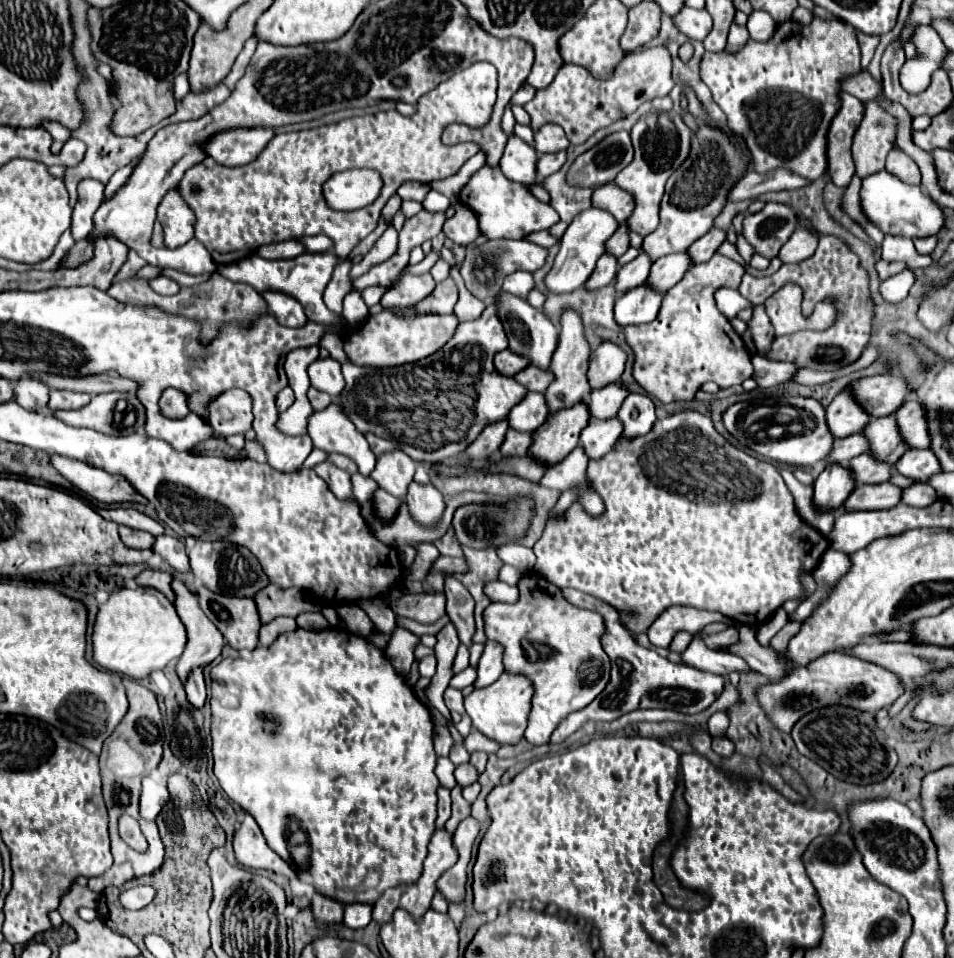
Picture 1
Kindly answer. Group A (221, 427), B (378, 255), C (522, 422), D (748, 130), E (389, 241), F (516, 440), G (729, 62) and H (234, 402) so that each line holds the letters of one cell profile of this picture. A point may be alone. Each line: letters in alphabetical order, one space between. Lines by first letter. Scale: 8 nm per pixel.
A H
B E
C
D G
F

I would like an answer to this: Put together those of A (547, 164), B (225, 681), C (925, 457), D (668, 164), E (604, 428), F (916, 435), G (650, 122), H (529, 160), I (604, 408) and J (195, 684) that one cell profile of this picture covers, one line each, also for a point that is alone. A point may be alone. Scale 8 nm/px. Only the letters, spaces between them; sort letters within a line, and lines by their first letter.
A
B
C
D G
E
F
H
I
J

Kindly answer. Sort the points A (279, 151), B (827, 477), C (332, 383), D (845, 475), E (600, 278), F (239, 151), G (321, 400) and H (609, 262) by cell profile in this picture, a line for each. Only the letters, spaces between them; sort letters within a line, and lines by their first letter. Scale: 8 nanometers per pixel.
A
B D
C
E H
F
G

